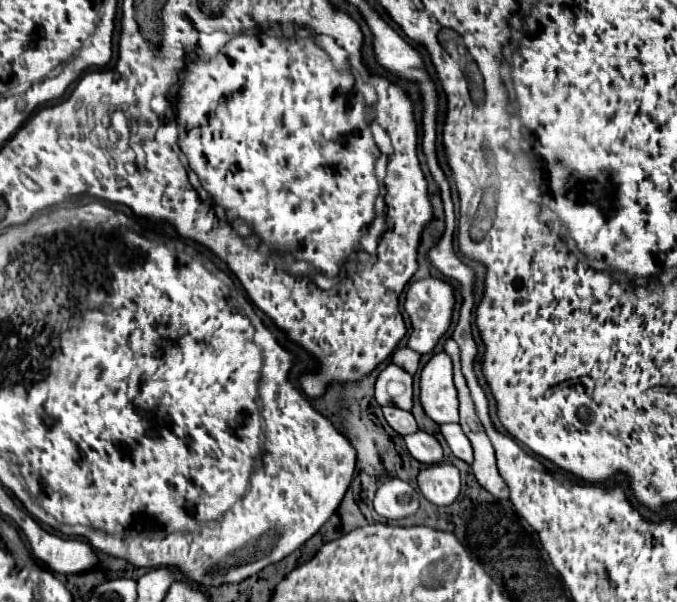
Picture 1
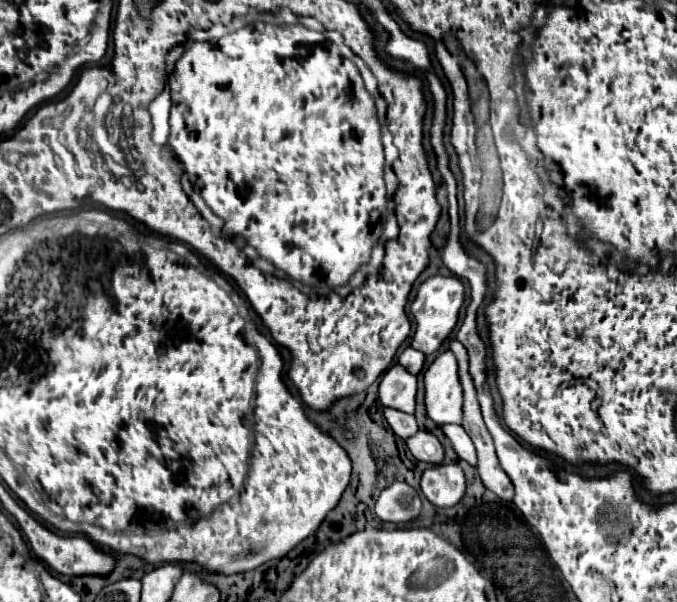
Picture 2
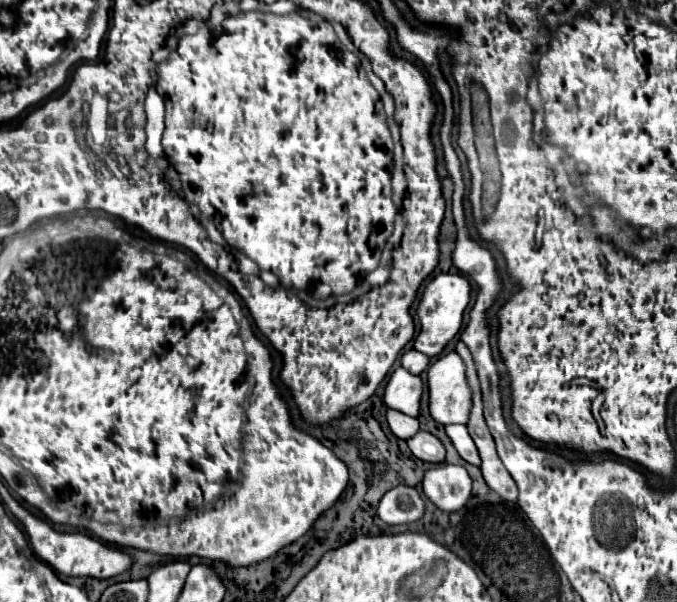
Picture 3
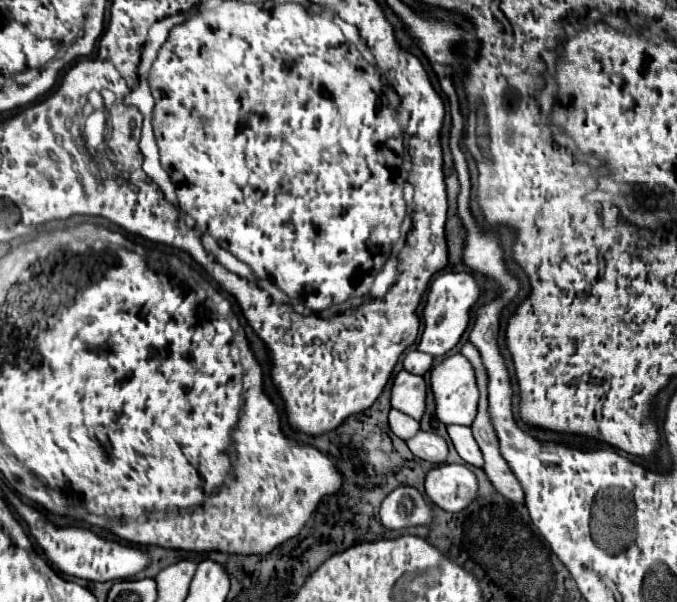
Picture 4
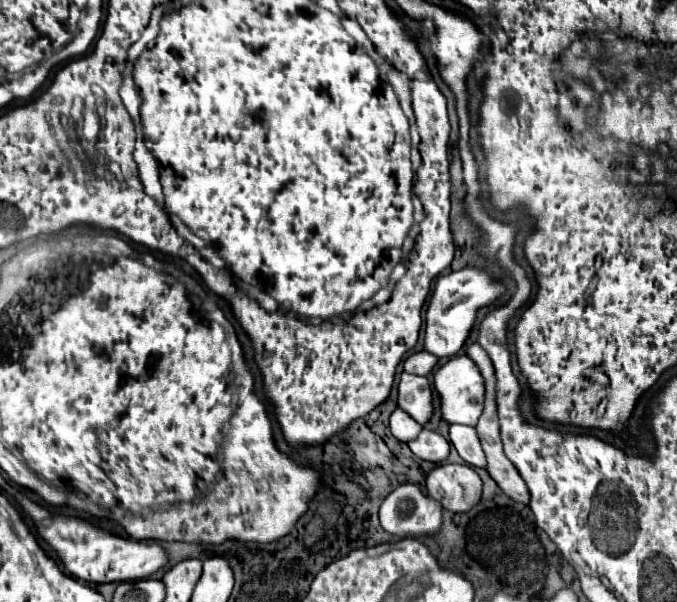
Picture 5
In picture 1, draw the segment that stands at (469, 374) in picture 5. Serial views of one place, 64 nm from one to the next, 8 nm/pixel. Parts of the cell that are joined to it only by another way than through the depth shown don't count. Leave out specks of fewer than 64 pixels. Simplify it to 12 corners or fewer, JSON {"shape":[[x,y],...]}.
{"shape":[[446,352],[420,372],[420,404],[438,424],[458,422]]}

